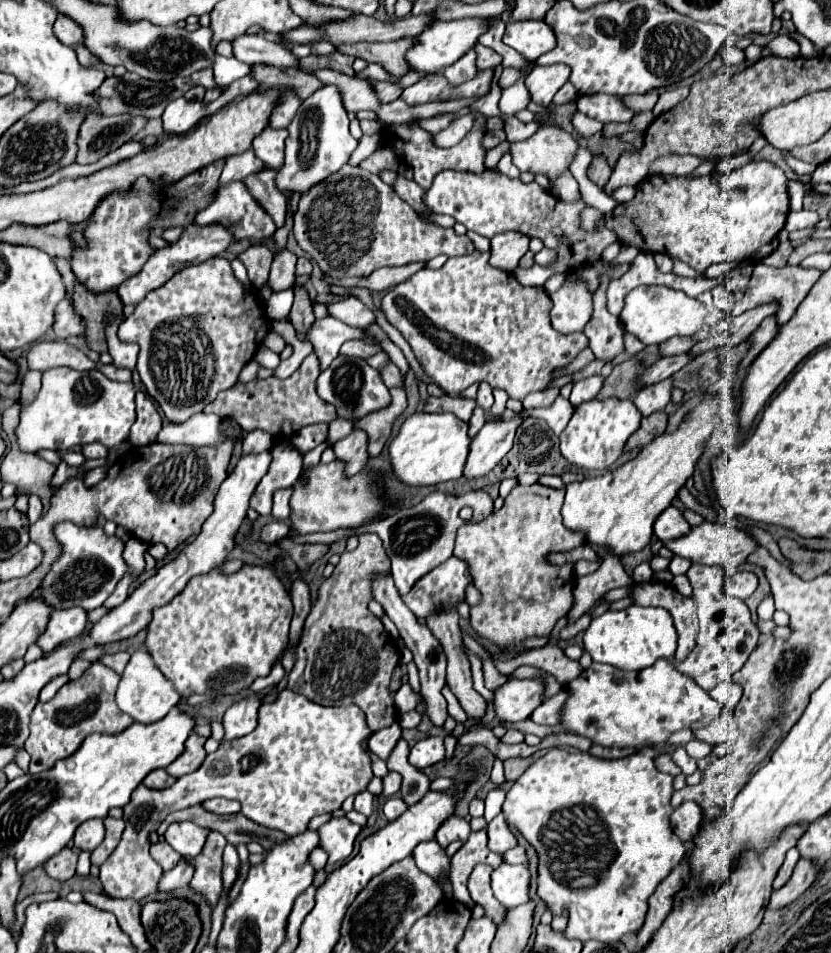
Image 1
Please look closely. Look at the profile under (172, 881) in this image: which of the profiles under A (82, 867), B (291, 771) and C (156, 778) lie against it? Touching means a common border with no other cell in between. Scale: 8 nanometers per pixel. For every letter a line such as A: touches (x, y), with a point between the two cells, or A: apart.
A: apart
B: touches (159, 881)
C: apart

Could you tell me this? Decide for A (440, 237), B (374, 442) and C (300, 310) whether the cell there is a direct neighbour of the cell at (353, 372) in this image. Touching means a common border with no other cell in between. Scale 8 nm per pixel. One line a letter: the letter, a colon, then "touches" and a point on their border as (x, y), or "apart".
A: apart
B: touches (379, 409)
C: apart

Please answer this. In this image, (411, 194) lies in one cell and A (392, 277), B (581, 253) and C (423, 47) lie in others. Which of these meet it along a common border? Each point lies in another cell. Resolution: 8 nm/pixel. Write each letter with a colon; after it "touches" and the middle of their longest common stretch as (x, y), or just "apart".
A: apart
B: touches (423, 204)
C: apart

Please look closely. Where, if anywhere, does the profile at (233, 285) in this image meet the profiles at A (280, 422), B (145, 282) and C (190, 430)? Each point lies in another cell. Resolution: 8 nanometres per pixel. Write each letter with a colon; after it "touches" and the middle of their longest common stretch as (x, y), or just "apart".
A: touches (217, 395)
B: touches (174, 275)
C: touches (187, 417)

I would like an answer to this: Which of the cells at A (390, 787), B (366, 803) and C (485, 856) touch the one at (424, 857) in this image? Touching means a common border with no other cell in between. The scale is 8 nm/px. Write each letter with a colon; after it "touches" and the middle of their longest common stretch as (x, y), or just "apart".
A: apart
B: apart
C: touches (449, 866)

